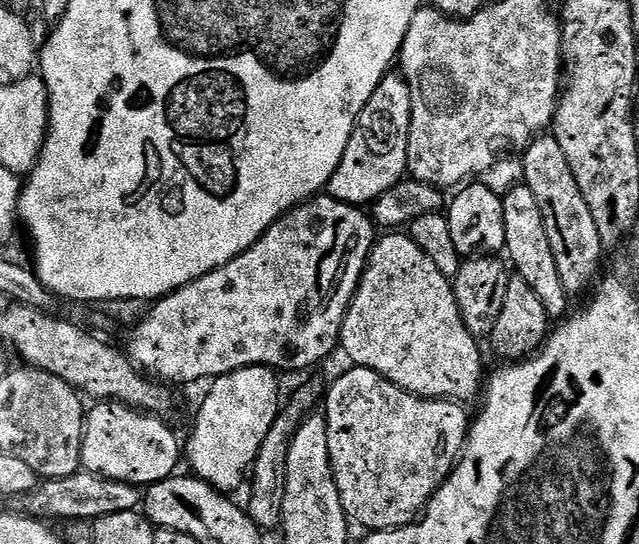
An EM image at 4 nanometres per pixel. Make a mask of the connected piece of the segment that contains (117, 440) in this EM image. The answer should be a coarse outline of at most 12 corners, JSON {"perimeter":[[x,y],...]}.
{"perimeter":[[97,401],[81,467],[147,488],[173,477],[182,442],[163,417]]}

